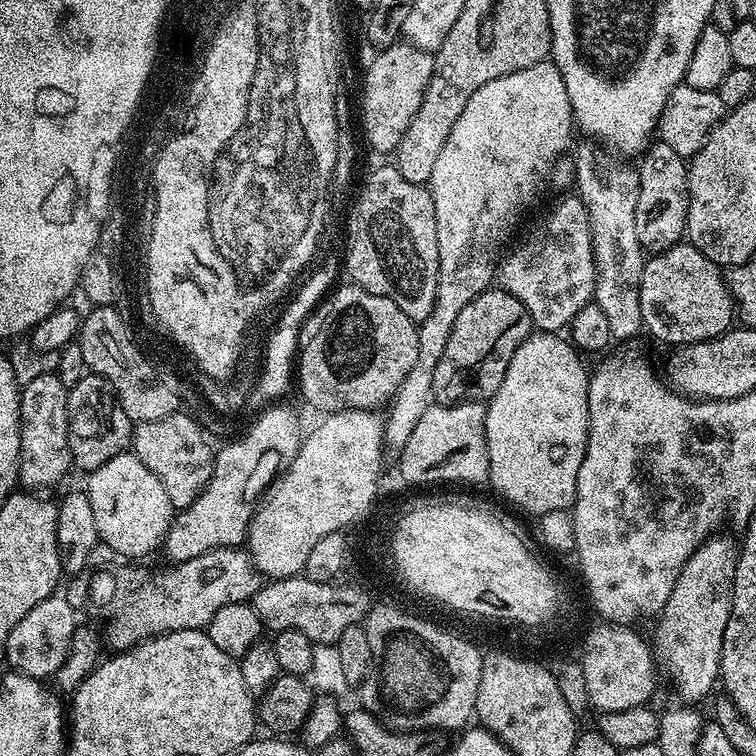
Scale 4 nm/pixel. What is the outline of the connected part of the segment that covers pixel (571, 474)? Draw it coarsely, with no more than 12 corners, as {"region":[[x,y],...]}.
{"region":[[533,331],[487,401],[488,474],[528,512],[571,509],[588,377]]}

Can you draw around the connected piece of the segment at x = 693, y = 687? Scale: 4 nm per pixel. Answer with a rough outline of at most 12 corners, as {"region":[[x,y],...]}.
{"region":[[709,536],[658,613],[654,655],[696,704],[719,679],[739,545]]}

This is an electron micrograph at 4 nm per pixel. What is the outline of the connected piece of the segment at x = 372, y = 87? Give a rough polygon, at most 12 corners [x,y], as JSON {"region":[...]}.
{"region":[[407,42],[381,48],[358,106],[369,146],[392,154],[434,70]]}

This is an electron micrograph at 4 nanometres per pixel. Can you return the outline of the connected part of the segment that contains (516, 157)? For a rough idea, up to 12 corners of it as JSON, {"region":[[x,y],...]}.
{"region":[[546,59],[474,90],[430,181],[440,259],[384,442],[405,448],[462,306],[573,183]]}

